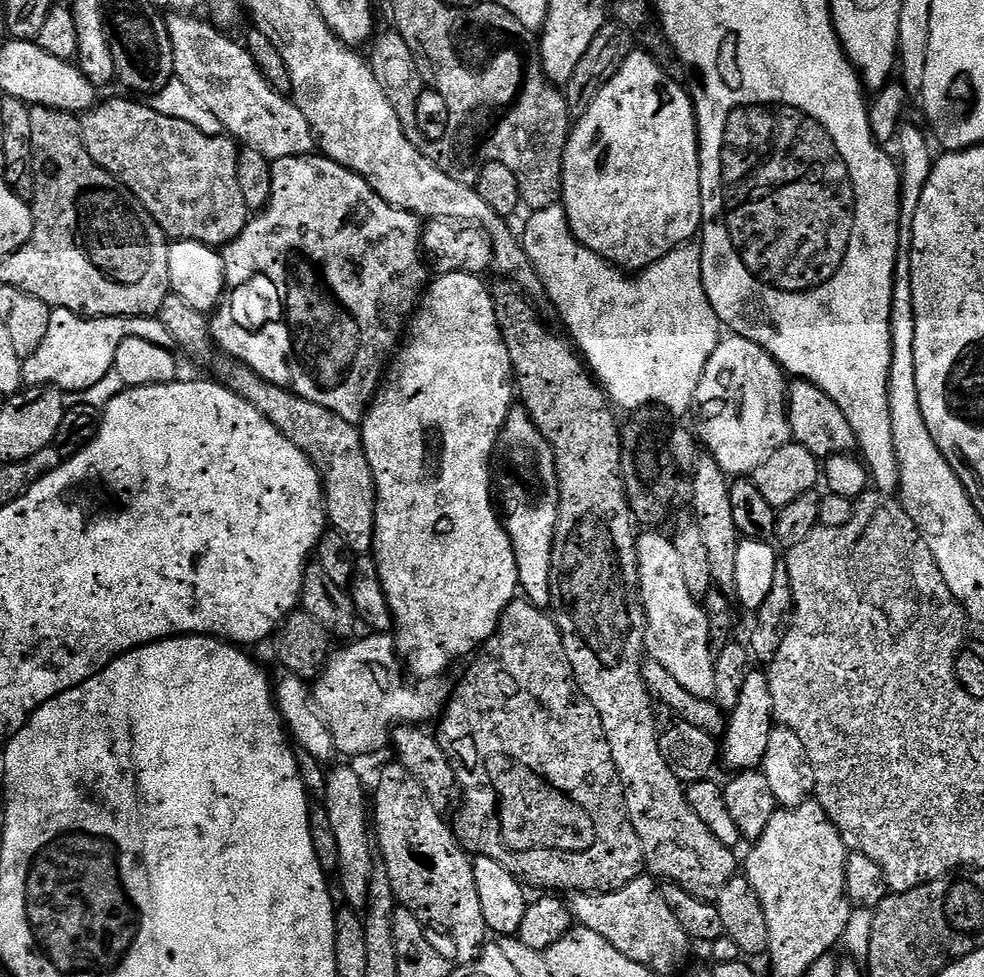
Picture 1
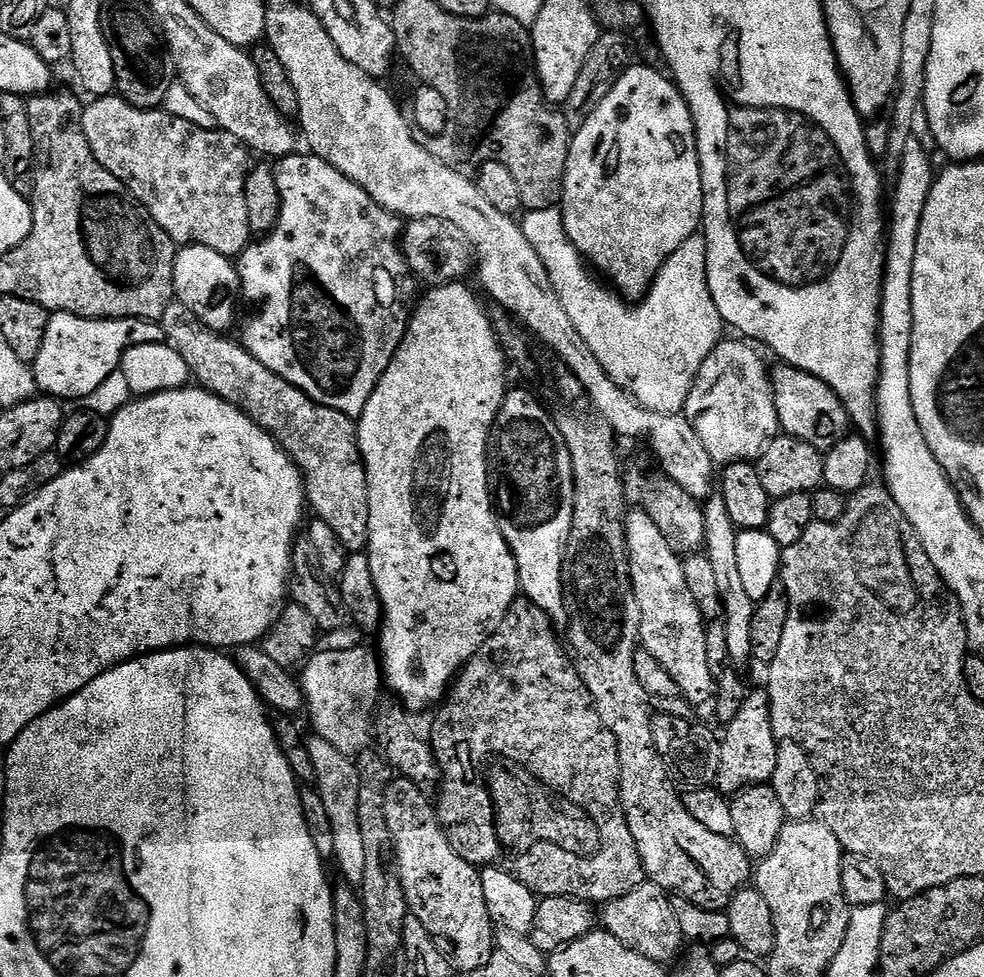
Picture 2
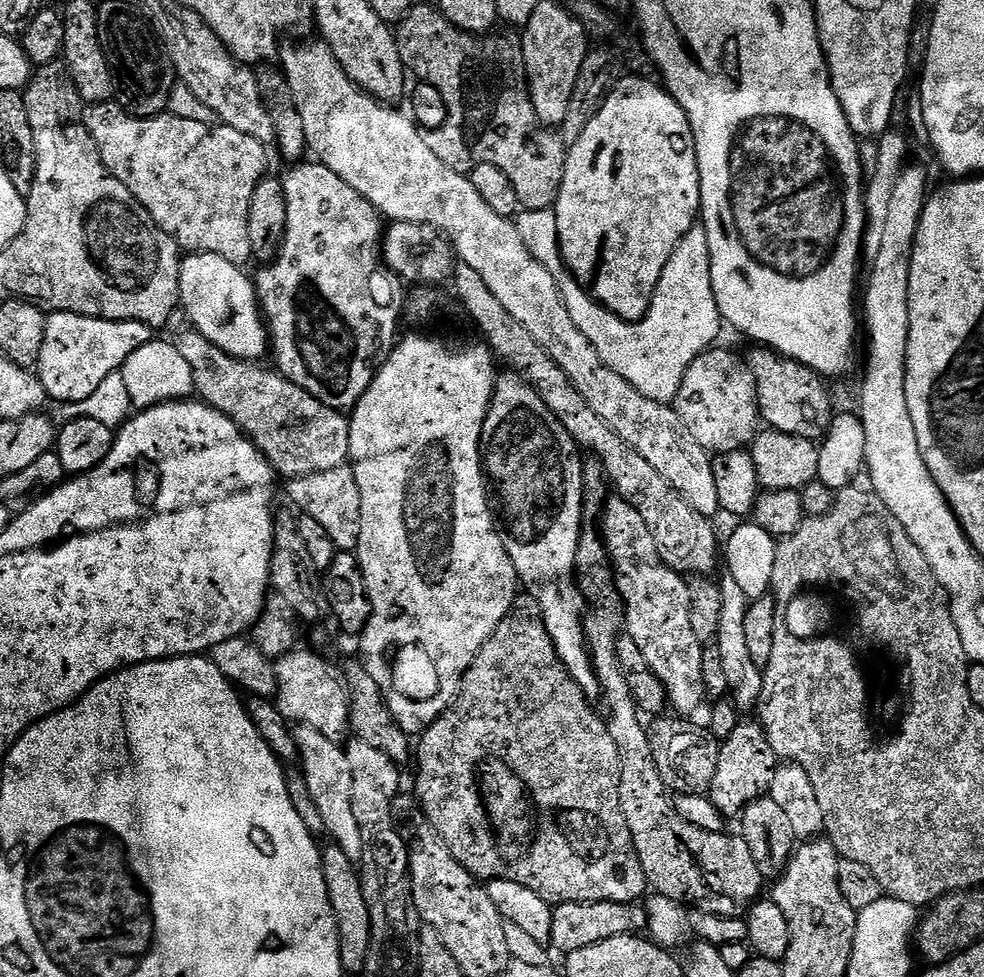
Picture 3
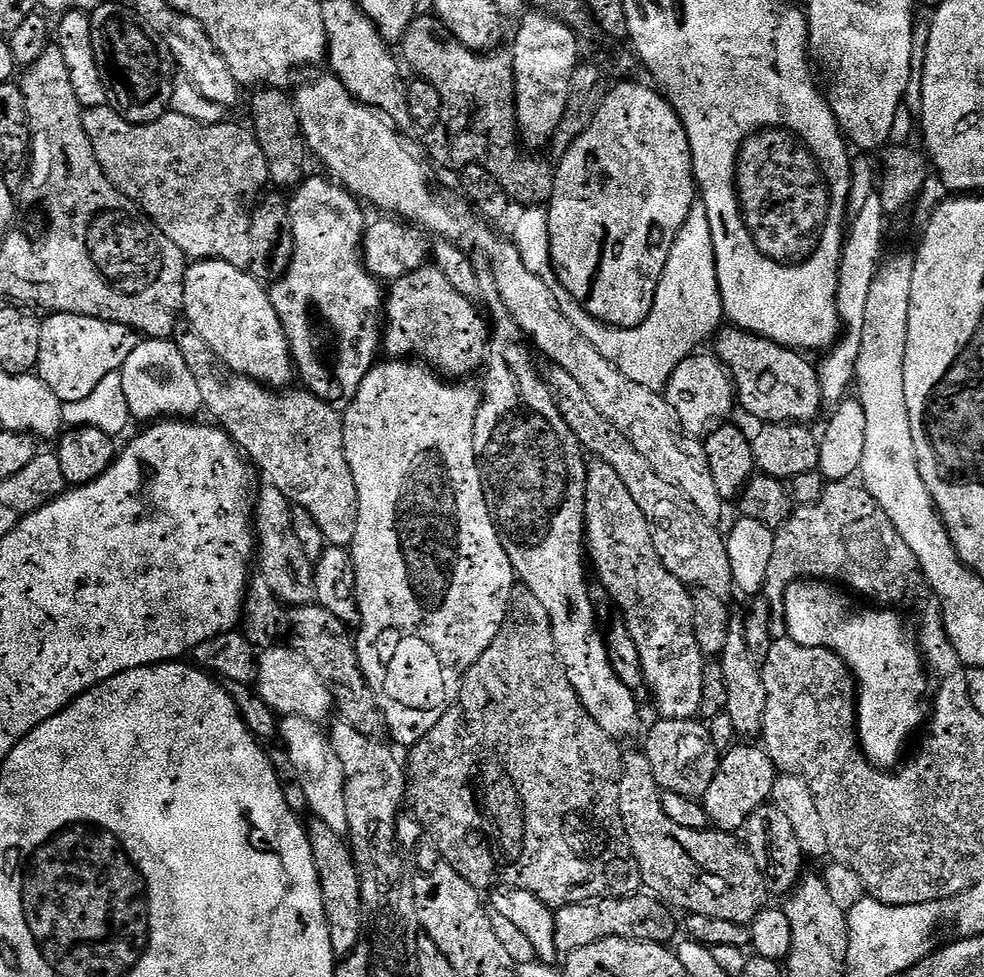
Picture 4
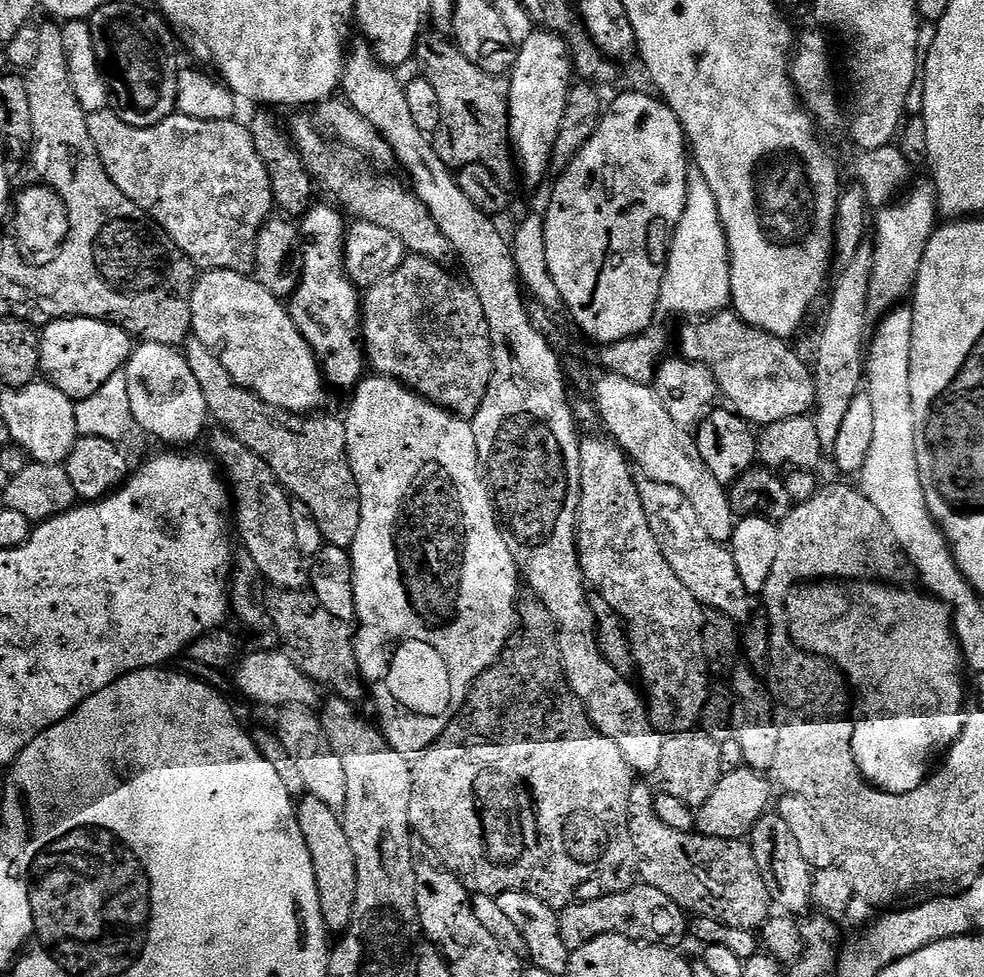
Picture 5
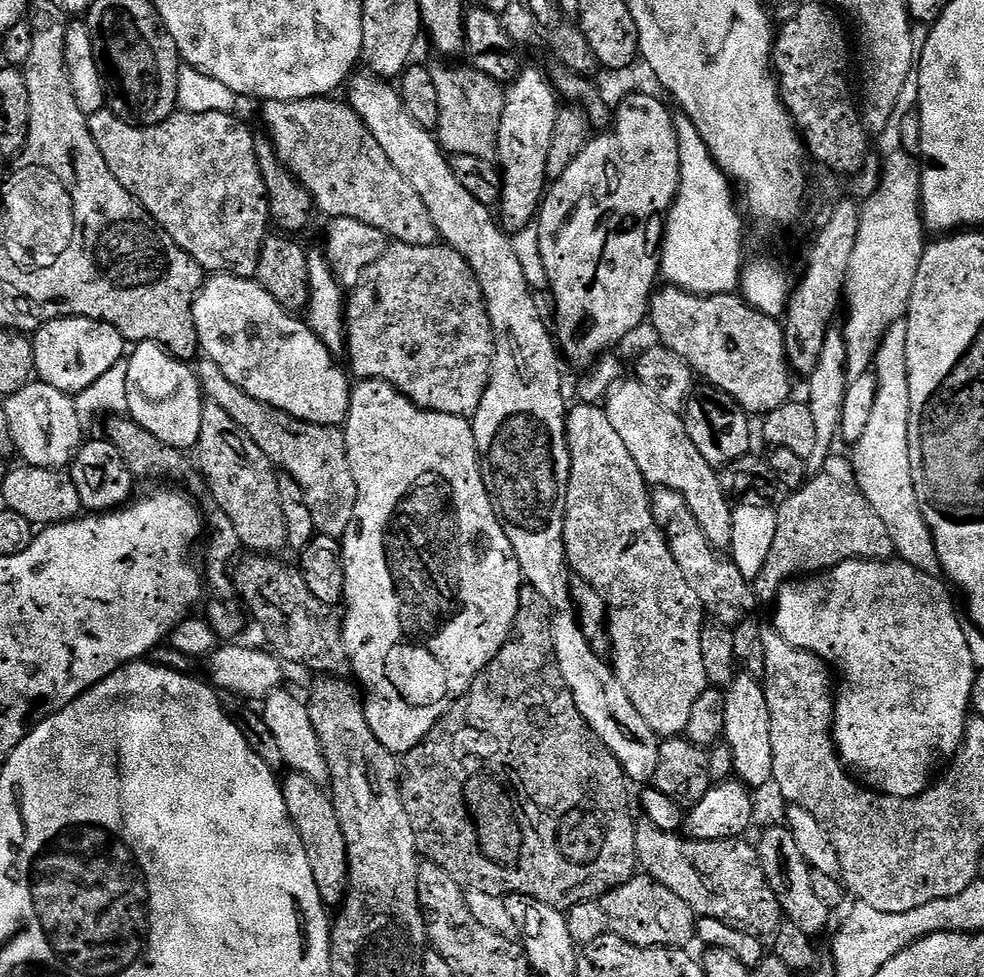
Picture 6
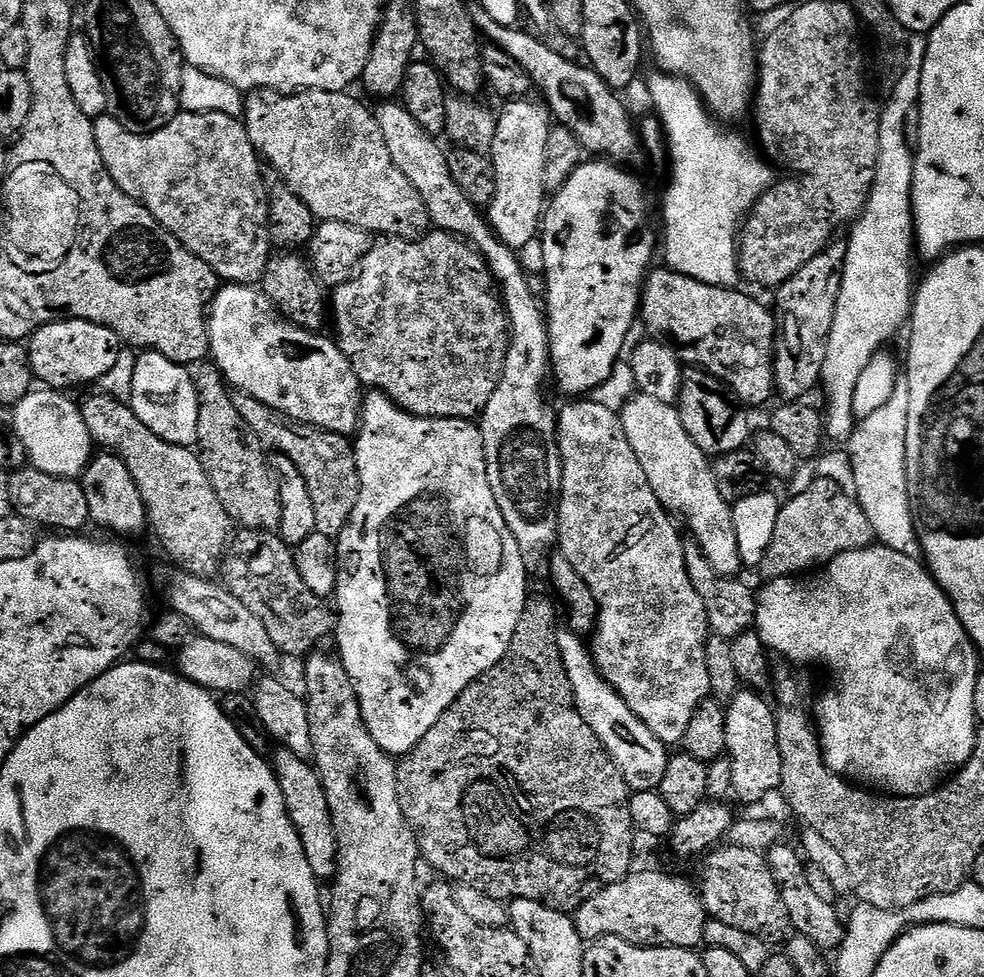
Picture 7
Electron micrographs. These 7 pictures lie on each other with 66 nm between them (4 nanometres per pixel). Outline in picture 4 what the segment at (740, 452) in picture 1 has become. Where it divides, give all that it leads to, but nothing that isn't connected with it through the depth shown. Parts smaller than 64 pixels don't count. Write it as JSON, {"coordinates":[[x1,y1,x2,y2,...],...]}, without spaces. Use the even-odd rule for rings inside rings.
{"coordinates":[[693,354,678,362,678,370,670,374,668,385,662,389,662,395,670,410,674,410,684,431,689,436,704,438,713,428,731,417,728,415,732,412,732,404,734,408,734,381,728,375,728,369,715,355,700,355]]}

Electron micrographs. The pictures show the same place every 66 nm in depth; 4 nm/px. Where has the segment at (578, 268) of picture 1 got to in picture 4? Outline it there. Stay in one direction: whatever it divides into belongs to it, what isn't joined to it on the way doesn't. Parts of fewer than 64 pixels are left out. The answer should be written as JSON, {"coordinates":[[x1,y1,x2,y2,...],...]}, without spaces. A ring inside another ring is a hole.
{"coordinates":[[703,202,693,204,682,230,678,230,678,238,674,238,674,246,670,250,670,258,666,262,666,270,658,282,658,290,654,298,654,306,646,318,637,328,614,328,610,324,603,324,600,320,594,319,575,298,560,287,560,279,556,276,556,271,552,265,552,255,550,254,550,238,548,237,548,213,543,207,528,206,516,220,516,225,512,228,510,239,512,244,522,256,522,263,530,274,536,274,538,278,555,290,556,301,560,307,560,312,570,318,574,330,606,358,606,362,613,364,619,372,626,374,630,382,638,382,638,386,646,386,662,390,668,385,670,374,678,370,678,362,682,362,686,357,693,355,696,348,704,339,715,337,722,321,725,319,722,298,720,297,720,287,716,277,716,255,714,254,714,238,710,234,710,218,706,218,706,206]]}

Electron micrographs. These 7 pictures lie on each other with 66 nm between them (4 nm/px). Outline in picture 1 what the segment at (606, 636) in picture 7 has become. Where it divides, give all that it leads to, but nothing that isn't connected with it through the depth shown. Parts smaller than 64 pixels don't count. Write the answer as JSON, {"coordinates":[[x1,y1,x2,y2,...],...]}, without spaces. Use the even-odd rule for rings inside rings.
{"coordinates":[[644,530,636,541,636,565,640,575,640,597,644,600,644,642,651,659,662,662,670,675,690,694,703,700,715,697,713,649,709,648,710,626,705,605,686,586,678,550,660,530]]}

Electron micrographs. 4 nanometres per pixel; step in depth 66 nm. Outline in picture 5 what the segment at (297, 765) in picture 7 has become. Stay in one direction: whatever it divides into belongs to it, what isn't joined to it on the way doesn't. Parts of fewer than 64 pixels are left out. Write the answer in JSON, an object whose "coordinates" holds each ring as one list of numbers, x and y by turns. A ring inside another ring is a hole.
{"coordinates":[[304,794,301,797,301,800,298,800,298,803,295,805,296,821,298,822,298,830,302,830,302,838,306,838,306,850,310,850,310,862,314,862,314,882,318,882,318,906,322,906,322,918,324,919,324,924,328,927,329,933,343,934,354,918,354,902,358,898,358,866,354,862,354,850,350,847,350,838,346,838,344,821,337,814,337,811,326,806,324,802,318,802,318,798,313,796]]}

